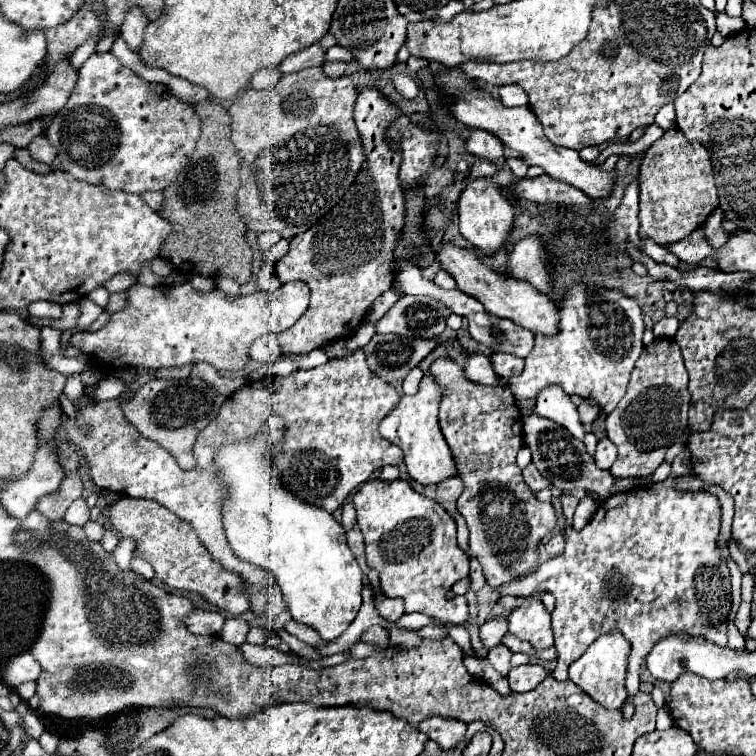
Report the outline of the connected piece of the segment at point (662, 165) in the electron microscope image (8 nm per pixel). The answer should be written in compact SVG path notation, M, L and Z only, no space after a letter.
M678 128L666 130L664 136L646 150L640 164L640 240L654 240L656 244L670 246L670 242L678 242L698 230L716 206L718 194L712 182L708 152L700 146L700 142L688 142Z

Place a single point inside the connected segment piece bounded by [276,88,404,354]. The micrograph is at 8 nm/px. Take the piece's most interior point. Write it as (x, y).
(346, 259)

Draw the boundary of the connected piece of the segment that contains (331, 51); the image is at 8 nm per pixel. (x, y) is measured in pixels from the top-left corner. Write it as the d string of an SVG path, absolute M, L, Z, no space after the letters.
M332 46L332 48L328 48L326 50L326 54L324 54L324 60L328 60L328 62L332 62L332 60L342 60L342 62L352 62L354 58L352 58L352 52L348 52L344 46Z

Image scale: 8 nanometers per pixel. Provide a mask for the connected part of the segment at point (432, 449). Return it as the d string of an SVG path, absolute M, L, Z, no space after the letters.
M426 374L420 380L418 392L414 396L402 396L400 402L390 410L390 414L382 418L378 428L382 438L402 448L408 474L420 484L438 484L440 480L456 474L452 452L448 450L448 444L444 442L444 436L438 426L438 402L440 402L440 388L436 388L432 376Z

